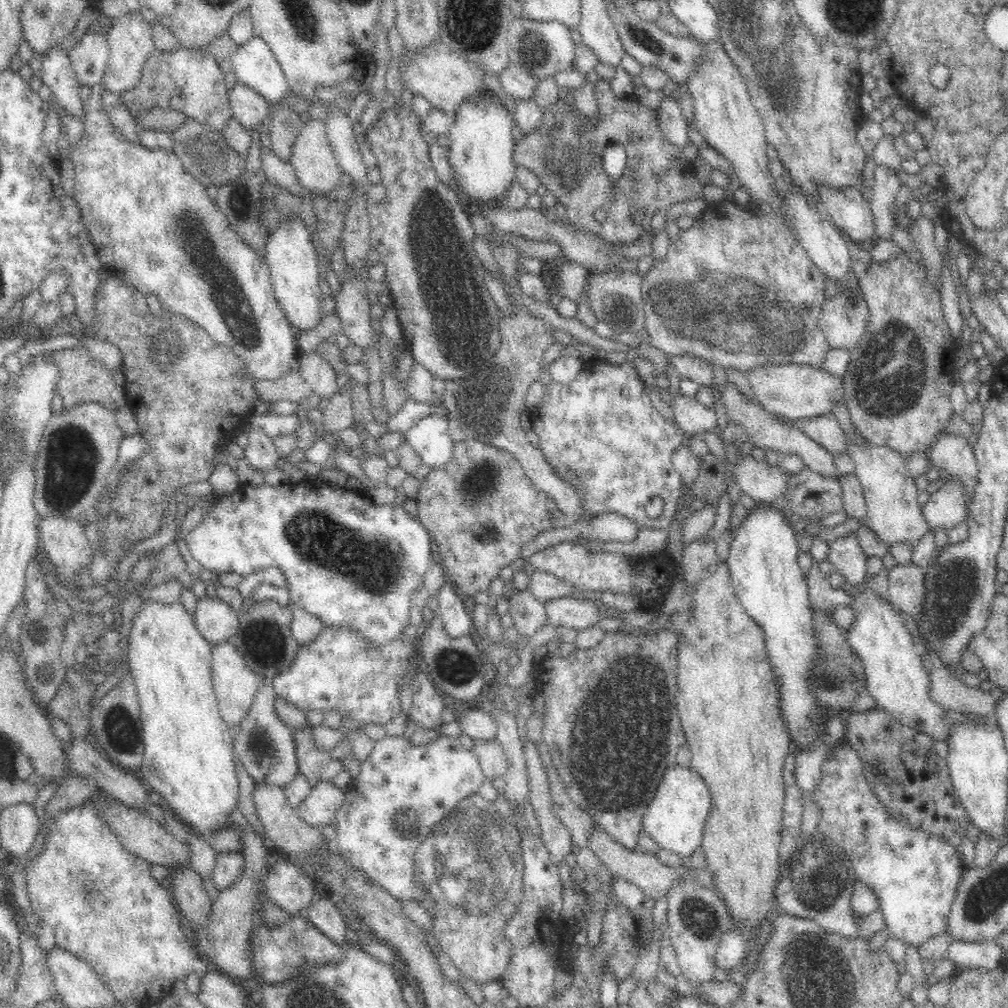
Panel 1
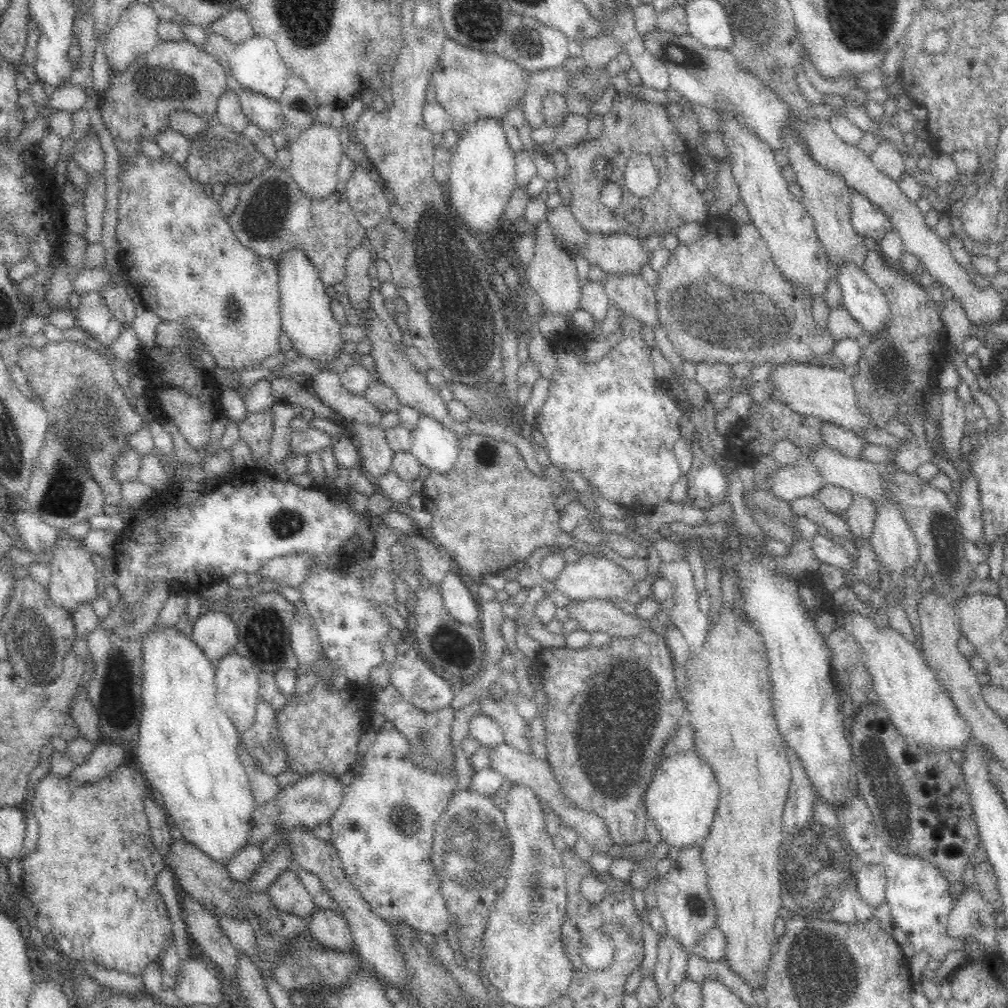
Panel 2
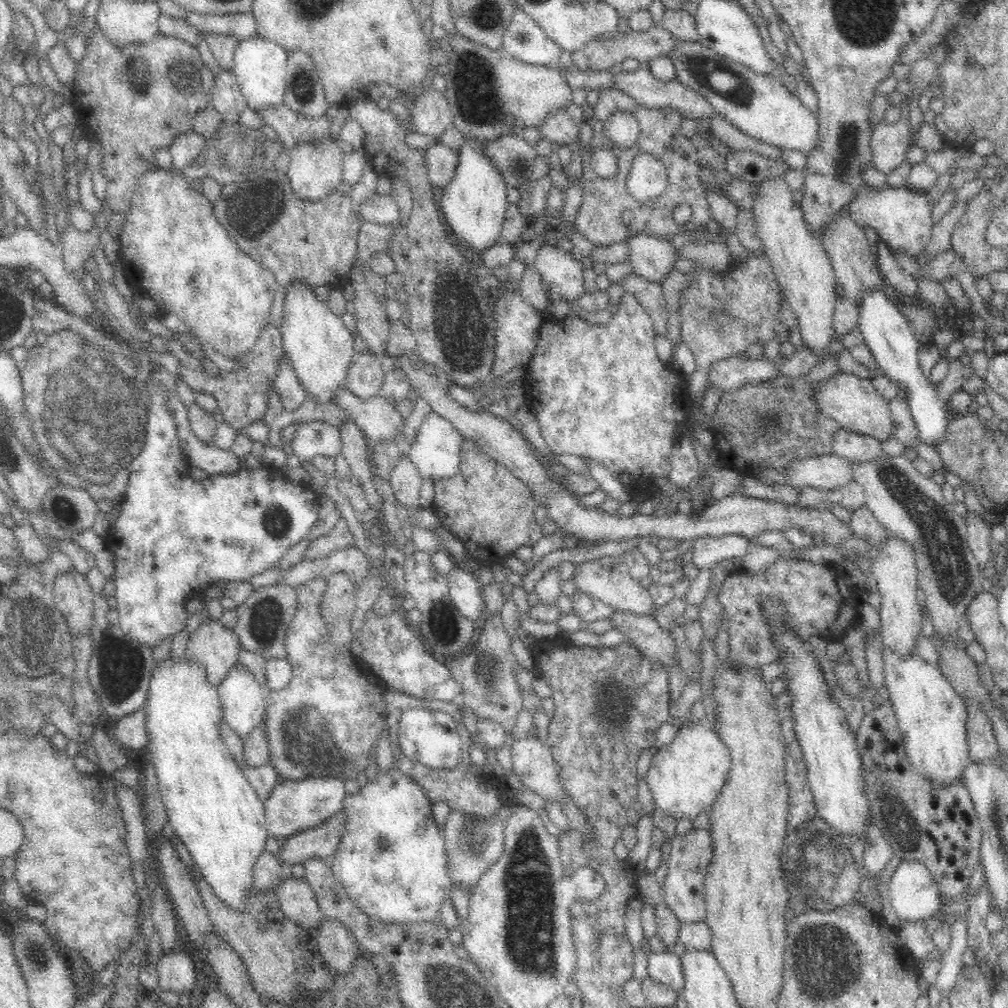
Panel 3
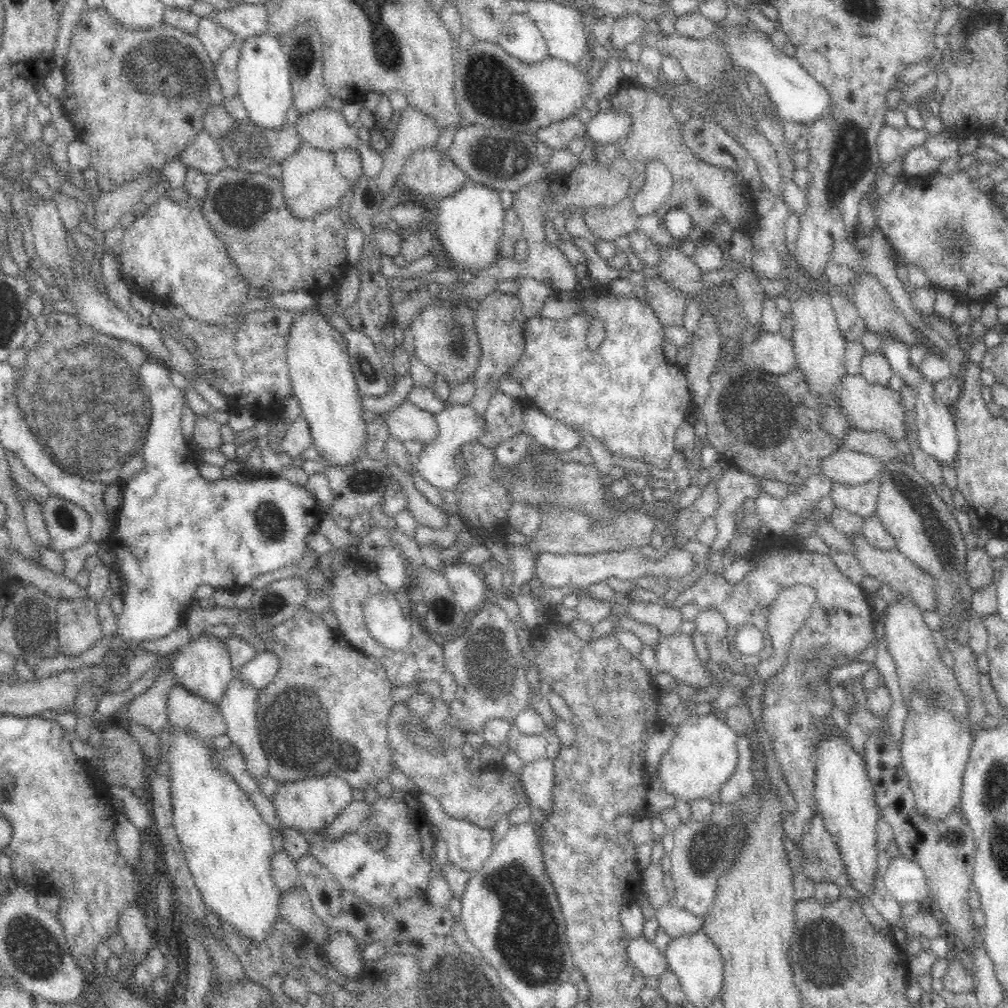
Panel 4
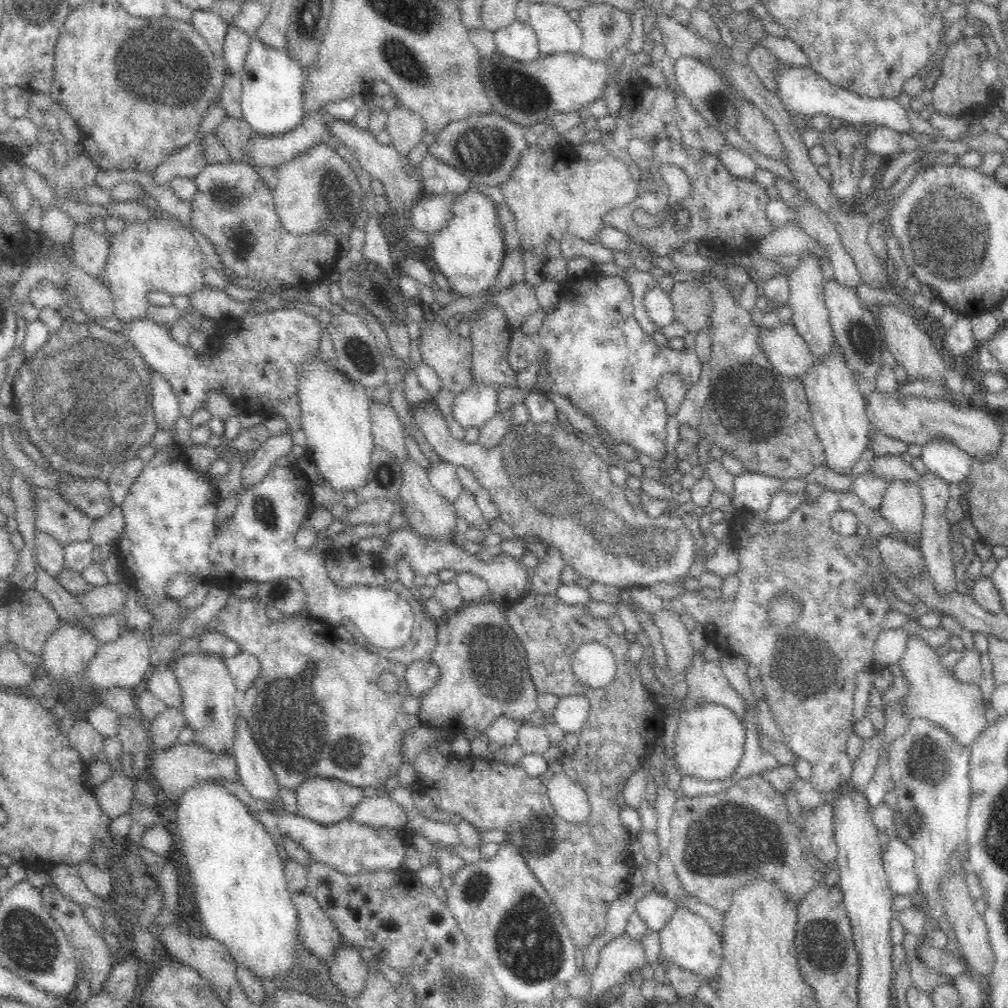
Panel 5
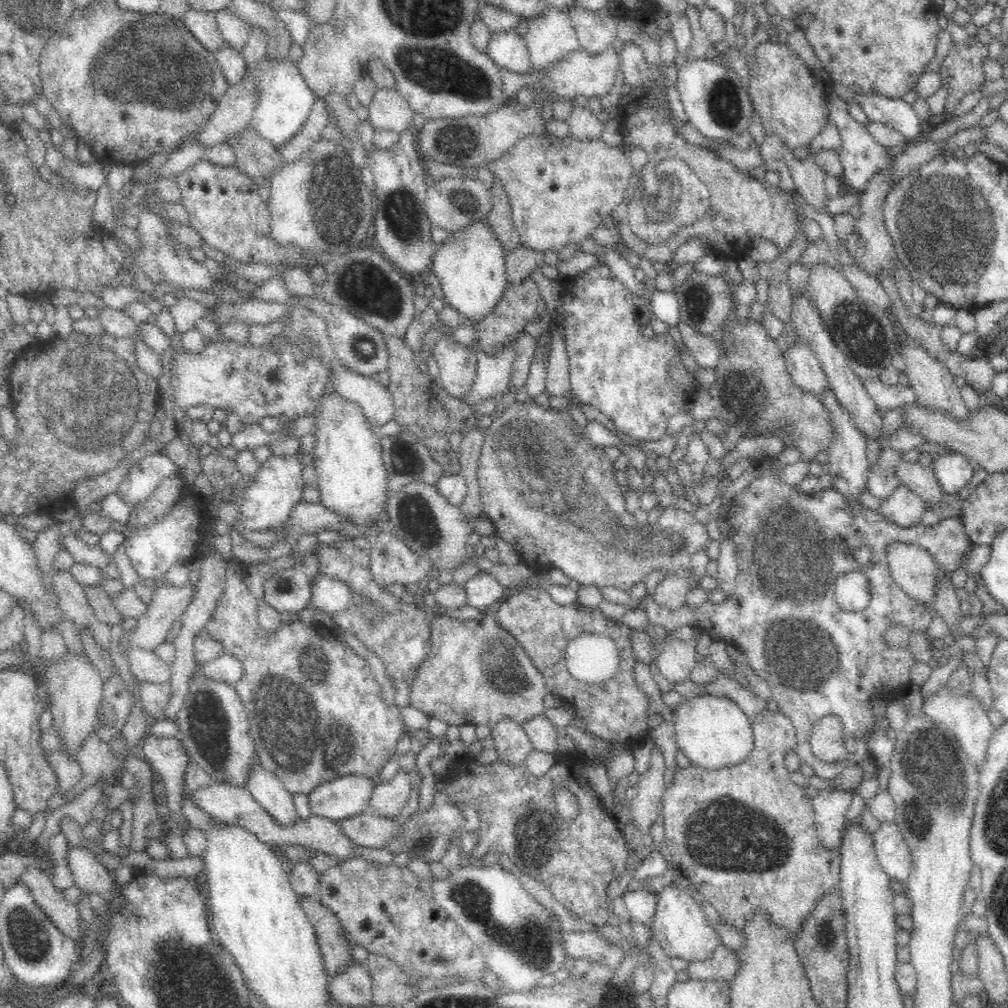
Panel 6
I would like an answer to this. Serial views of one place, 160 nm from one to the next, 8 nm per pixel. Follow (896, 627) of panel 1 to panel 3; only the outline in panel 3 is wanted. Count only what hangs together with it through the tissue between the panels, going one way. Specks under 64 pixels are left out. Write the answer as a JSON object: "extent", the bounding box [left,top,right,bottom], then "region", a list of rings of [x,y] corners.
{"extent":[881,645,970,784],"region":[[[886,645],[881,647],[883,686],[890,696],[898,730],[906,747],[907,759],[922,776],[935,780],[935,784],[956,780],[963,774],[966,764],[970,762],[967,738],[967,710],[950,683],[942,677],[938,665],[926,662],[916,652],[898,654]]]}

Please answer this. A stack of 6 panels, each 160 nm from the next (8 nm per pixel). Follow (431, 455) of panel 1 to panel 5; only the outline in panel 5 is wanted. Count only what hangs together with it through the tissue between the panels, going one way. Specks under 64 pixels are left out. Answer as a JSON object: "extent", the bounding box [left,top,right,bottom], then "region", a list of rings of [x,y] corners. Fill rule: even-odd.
{"extent":[427,385,498,502],"region":[[[488,385],[471,386],[462,394],[455,395],[451,408],[456,423],[464,431],[470,428],[482,428],[497,412],[496,392],[498,390],[498,387],[488,387]],[[439,458],[439,462],[430,463],[427,470],[429,482],[434,490],[440,494],[440,497],[448,502],[456,501],[463,490],[456,466]]]}

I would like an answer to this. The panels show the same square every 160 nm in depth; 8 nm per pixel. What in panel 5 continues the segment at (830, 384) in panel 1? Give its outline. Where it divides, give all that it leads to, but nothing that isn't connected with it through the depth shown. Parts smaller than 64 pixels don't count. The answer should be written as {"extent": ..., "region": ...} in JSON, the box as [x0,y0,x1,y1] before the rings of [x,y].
{"extent":[864,388,1001,459],"region":[[[877,388],[864,396],[864,408],[870,430],[904,442],[924,447],[930,440],[946,437],[964,450],[969,457],[982,459],[987,455],[996,455],[1001,440],[1001,428],[995,415],[985,410],[973,409],[963,401],[955,403],[948,400],[934,400],[918,396],[904,396],[899,392],[880,392]]]}

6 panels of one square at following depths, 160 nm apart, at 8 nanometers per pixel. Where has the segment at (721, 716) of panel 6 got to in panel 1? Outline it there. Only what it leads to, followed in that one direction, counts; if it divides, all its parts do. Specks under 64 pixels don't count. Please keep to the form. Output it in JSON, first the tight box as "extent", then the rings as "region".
{"extent":[642,765,710,858],"region":[[[674,765],[666,771],[664,780],[657,786],[654,800],[643,816],[642,828],[658,848],[676,856],[690,858],[701,847],[703,828],[710,810],[710,793],[702,777],[692,768]]]}

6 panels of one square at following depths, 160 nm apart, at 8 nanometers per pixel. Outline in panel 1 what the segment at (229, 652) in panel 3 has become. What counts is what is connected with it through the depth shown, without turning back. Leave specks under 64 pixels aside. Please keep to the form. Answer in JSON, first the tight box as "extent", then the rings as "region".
{"extent":[193,594,239,645],"region":[[[204,594],[193,614],[200,634],[212,645],[230,640],[239,627],[239,612],[219,597]]]}

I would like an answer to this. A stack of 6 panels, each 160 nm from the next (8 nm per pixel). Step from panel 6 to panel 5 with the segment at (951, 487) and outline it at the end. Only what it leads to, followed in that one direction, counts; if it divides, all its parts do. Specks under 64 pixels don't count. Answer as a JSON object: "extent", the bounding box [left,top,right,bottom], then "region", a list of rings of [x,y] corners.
{"extent":[920,437,973,485],"region":[[[946,437],[930,440],[922,447],[920,468],[932,472],[949,485],[964,481],[973,458]]]}

